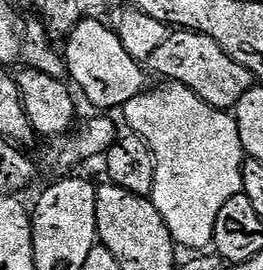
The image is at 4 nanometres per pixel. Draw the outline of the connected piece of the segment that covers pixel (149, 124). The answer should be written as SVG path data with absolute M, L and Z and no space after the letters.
M177 82L160 85L164 86L157 90L149 88L122 107L124 122L128 125L125 127L150 148L154 160L154 188L150 197L154 208L162 212L162 220L166 220L166 228L170 228L177 247L192 250L188 252L204 252L212 246L214 220L218 220L222 204L242 191L242 168L246 157L242 136L238 136L238 124L229 111L216 110L190 88Z

